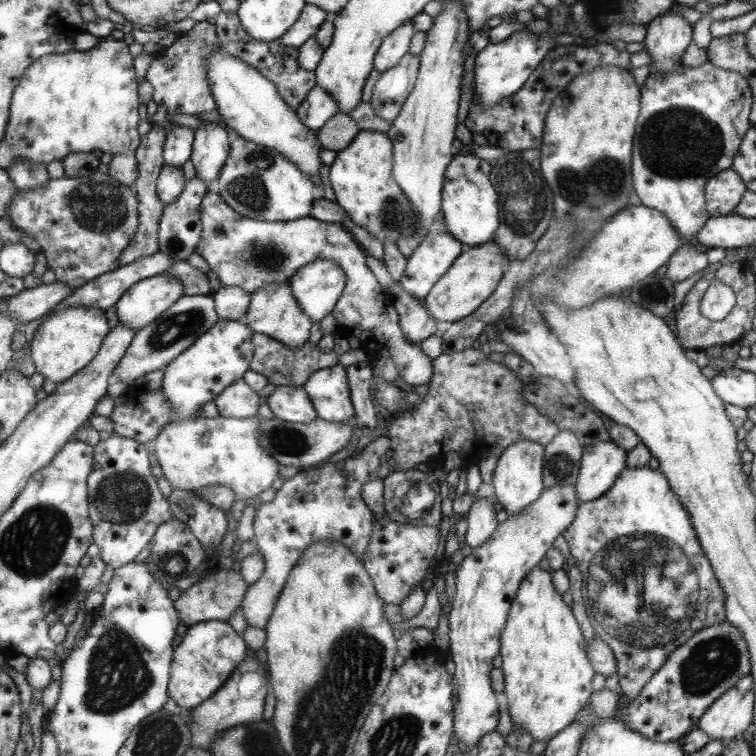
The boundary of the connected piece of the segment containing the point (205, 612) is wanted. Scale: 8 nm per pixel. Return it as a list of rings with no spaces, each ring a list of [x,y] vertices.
[[[215,560],[209,568],[212,573],[210,577],[189,587],[174,601],[174,606],[181,615],[182,624],[187,627],[206,621],[228,622],[232,614],[240,610],[242,601],[248,593],[249,583],[241,573],[236,573],[231,568],[220,569],[216,566]]]

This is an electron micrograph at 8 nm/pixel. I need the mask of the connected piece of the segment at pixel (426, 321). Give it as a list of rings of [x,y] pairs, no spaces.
[[[400,284],[392,287],[391,292],[396,299],[395,306],[400,315],[401,329],[411,343],[418,345],[436,334],[437,320],[430,316],[422,301],[410,296]]]

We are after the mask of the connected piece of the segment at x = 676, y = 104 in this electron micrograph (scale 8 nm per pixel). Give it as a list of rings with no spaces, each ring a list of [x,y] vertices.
[[[708,60],[694,67],[681,64],[669,72],[655,72],[652,68],[641,86],[641,112],[637,118],[632,162],[635,192],[642,205],[668,215],[681,238],[695,242],[711,217],[705,187],[710,178],[733,165],[741,142],[752,126],[749,114],[753,100],[746,78],[737,72],[722,70]]]

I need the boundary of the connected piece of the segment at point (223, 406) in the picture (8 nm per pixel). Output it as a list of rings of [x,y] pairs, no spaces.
[[[243,378],[234,382],[214,401],[222,417],[248,419],[259,417],[260,396],[251,390]]]

